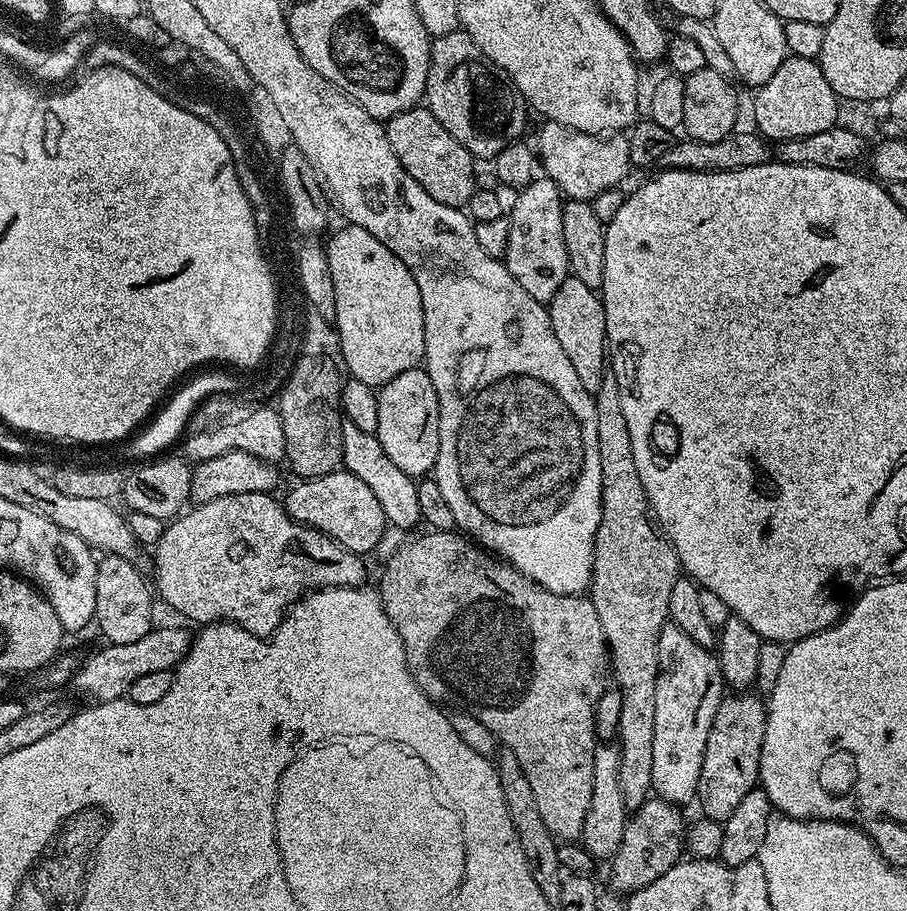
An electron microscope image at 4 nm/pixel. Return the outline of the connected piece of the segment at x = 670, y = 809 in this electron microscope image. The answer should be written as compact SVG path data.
M649 798L629 815L628 825L624 827L622 834L622 842L610 858L612 869L608 872L608 880L612 883L614 891L631 894L642 890L646 886L650 886L650 882L654 882L654 878L662 878L662 874L666 874L666 870L670 870L680 863L682 853L686 848L686 819L684 820L684 816L680 812L683 811L675 804L668 804L659 798Z

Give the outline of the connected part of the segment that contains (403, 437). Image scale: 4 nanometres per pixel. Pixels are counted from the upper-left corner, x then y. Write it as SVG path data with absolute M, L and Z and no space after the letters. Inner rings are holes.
M411 368L398 374L398 378L390 378L378 392L378 430L376 437L382 442L382 450L386 450L386 458L391 458L401 470L413 478L424 478L436 467L438 458L438 430L440 429L440 407L438 394L434 390L434 382L430 382L430 374L423 368Z

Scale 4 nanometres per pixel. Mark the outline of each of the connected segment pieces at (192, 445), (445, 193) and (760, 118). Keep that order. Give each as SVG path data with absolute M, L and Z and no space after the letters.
M214 400L206 404L192 424L190 440L182 440L183 455L192 462L218 458L227 452L249 452L263 460L280 462L284 460L281 448L283 436L280 435L279 421L271 412L248 410L228 400Z
M417 106L390 117L386 121L386 131L390 150L394 150L406 174L410 174L410 178L414 178L414 182L418 182L418 186L430 194L430 198L451 208L467 205L468 199L476 192L477 165L472 165L475 164L474 158L466 146L462 146L462 142L458 142L458 138L454 138L454 134L450 134L450 130L446 130L438 118L434 118L428 107Z
M789 54L782 66L774 70L770 82L759 85L755 92L756 97L752 100L752 120L756 123L754 128L769 142L797 140L810 134L822 134L822 130L837 127L838 98L830 82L826 82L826 74L822 74L816 60Z

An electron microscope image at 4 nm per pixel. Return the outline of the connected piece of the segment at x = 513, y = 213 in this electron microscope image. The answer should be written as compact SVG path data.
M543 174L537 175L525 188L515 193L516 201L507 213L510 222L510 242L502 258L510 274L540 304L547 305L554 298L558 286L569 276L566 238L562 232L562 206L564 200L559 186Z

